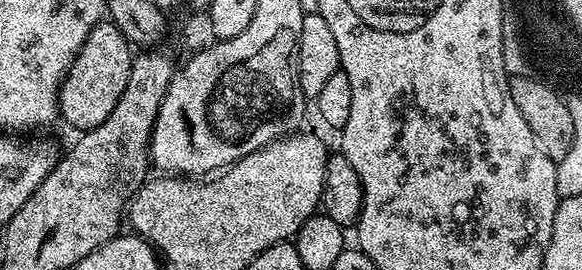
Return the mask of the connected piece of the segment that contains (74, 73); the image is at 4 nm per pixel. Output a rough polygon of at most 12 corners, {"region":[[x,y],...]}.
{"region":[[88,33],[58,90],[61,122],[91,131],[128,85],[132,44]]}

